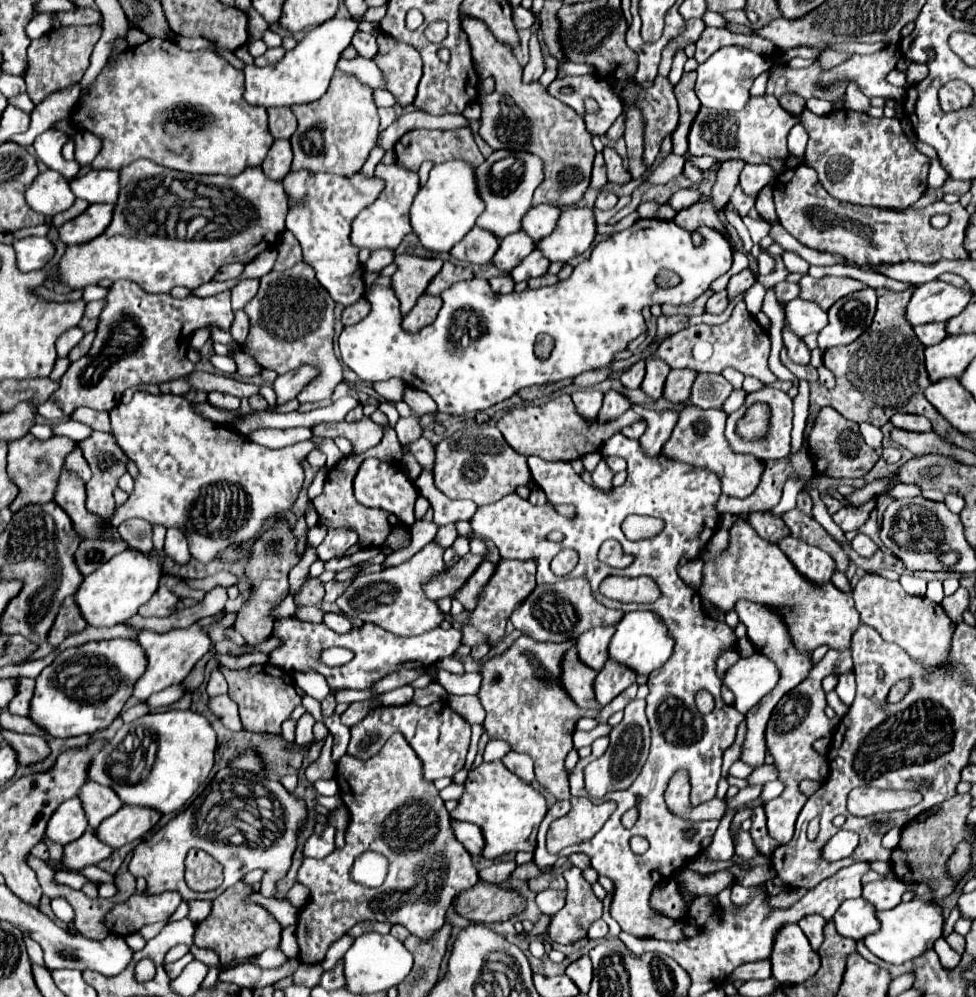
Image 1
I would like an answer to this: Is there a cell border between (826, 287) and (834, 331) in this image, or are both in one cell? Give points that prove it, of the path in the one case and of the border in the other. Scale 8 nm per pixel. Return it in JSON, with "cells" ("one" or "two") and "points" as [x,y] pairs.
{"cells":"two","points":[[827,312],[842,297],[861,291],[867,286]]}

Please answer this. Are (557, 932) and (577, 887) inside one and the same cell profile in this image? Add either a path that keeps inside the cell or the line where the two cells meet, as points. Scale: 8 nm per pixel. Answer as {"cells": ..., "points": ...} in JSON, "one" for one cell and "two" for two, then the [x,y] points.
{"cells":"one","points":[[571,920]]}

